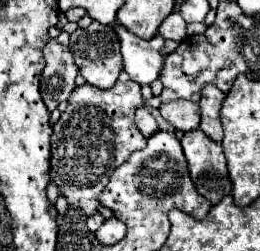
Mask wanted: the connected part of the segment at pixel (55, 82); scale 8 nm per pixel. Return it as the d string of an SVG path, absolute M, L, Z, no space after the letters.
M58 18L56 27L60 34L57 38L51 38L43 50L47 66L41 74L41 98L49 110L55 110L59 102L67 100L75 88L77 66L69 52L69 34L63 31L67 23L67 18Z

